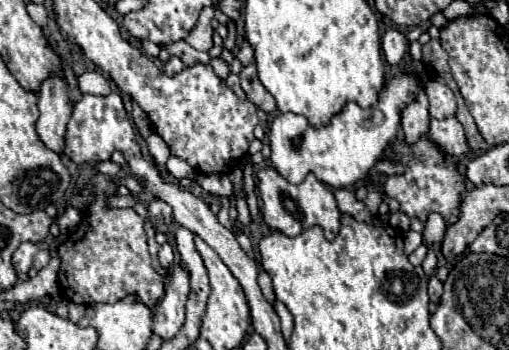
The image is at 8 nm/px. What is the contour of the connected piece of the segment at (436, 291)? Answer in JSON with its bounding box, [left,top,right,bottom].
[429,277,443,303]

